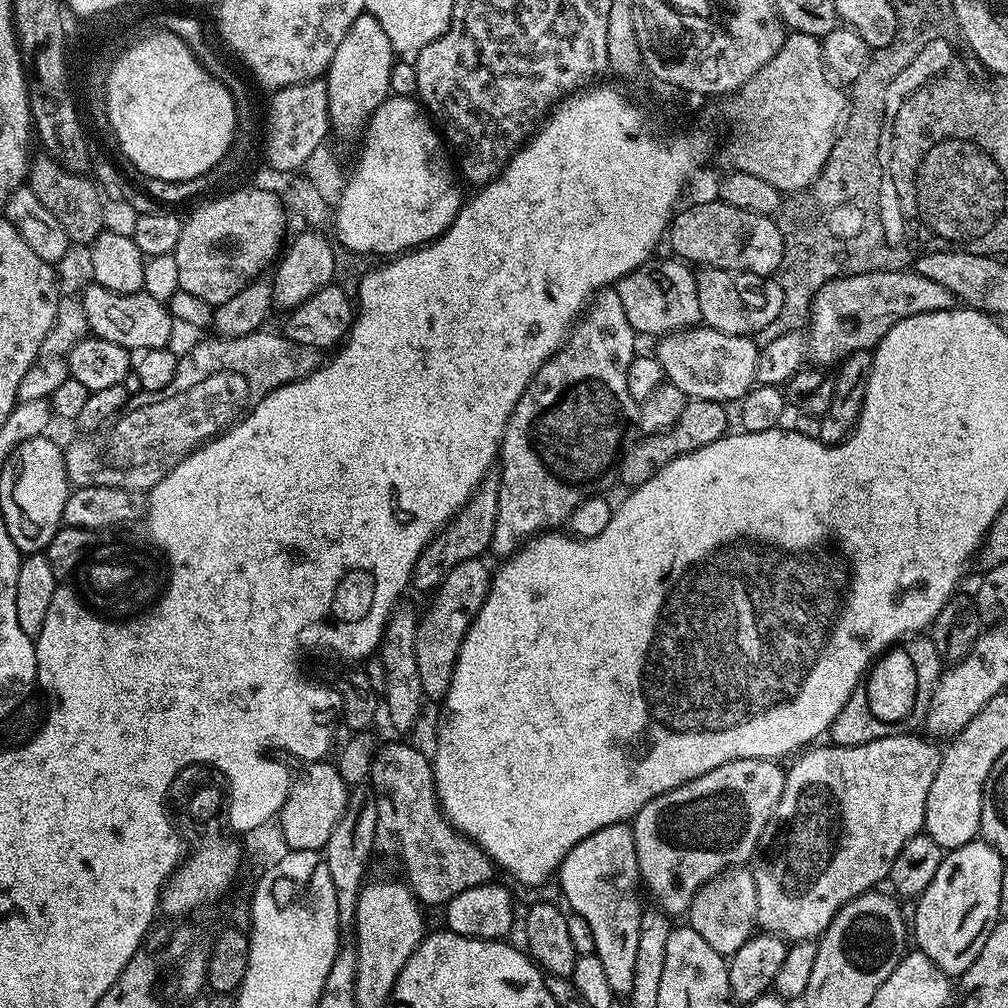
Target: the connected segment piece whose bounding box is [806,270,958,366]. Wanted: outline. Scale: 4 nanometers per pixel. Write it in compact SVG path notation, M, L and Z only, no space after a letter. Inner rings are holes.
M889 270L867 272L857 276L837 276L835 280L827 280L812 299L812 315L808 317L806 325L809 357L820 366L839 365L850 354L875 349L876 345L882 342L884 335L899 320L905 320L914 314L941 312L947 308L957 307L957 304L956 296L950 294L946 286L938 286L938 282L930 282L930 278L922 278L922 274L914 270Z

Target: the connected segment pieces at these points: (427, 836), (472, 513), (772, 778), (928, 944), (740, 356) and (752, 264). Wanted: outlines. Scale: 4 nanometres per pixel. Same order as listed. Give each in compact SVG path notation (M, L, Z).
M388 742L384 743L377 749L374 762L371 763L371 774L368 779L369 785L376 796L376 809L378 810L378 818L380 828L383 831L387 831L392 837L395 838L398 850L400 852L400 858L402 864L406 870L407 883L413 891L413 895L416 897L417 901L424 906L439 906L447 905L449 901L454 899L458 893L462 893L463 890L468 890L472 886L478 886L482 884L489 883L493 876L492 874L496 872L495 865L492 863L492 860L484 851L481 850L479 846L475 844L475 841L472 841L467 836L462 835L457 831L455 827L445 817L443 816L443 809L440 807L439 801L436 799L436 783L433 780L433 770L431 759L428 754L424 754L422 751L402 742Z
M489 474L484 477L479 488L470 499L466 506L447 524L437 532L433 540L422 550L418 562L412 571L411 591L416 591L423 598L431 597L442 586L446 574L454 570L467 560L481 559L492 547L492 535L494 526L498 518L498 494L500 493L500 477L496 474Z
M742 758L741 760L731 760L706 774L702 774L698 778L694 778L690 782L686 782L682 786L678 786L674 790L670 790L666 794L662 794L658 798L654 798L650 802L646 802L646 806L642 806L642 810L636 812L630 827L634 834L634 850L638 858L640 879L646 892L648 888L649 894L656 899L655 907L663 912L665 916L669 918L683 917L687 913L689 906L692 905L692 899L698 894L698 890L702 886L706 886L715 876L728 871L729 868L739 868L747 865L755 857L760 847L760 837L764 835L764 827L766 827L769 818L774 814L774 806L778 806L778 800L782 798L786 772L783 767L780 769L776 764L779 763L775 759Z
M979 838L970 841L966 846L958 846L951 850L945 851L942 866L938 866L938 874L934 874L934 882L930 882L930 886L926 886L926 890L920 897L916 908L916 932L914 928L914 940L916 936L915 947L919 951L926 953L932 961L943 970L950 978L959 978L964 975L966 969L972 965L974 958L978 958L978 954L982 954L982 946L986 946L986 938L990 938L990 934L994 930L994 926L999 924L1002 917L1000 914L1000 899L1002 898L1002 874L1006 870L1005 857L1000 855L998 850L990 847L985 840Z
M697 326L681 332L669 333L661 337L657 344L654 355L663 367L667 383L677 386L678 390L689 399L730 404L730 401L738 402L755 385L759 348L751 337L722 334L721 331L713 328Z
M711 198L712 200L708 200L705 204L692 204L689 208L681 207L679 211L673 215L671 225L666 233L667 243L672 243L672 248L677 257L681 261L687 262L692 266L703 266L705 268L721 268L722 270L726 270L727 272L731 272L733 274L741 274L740 272L749 272L749 277L752 278L768 278L773 274L779 273L780 263L782 262L782 254L784 253L784 239L782 238L782 234L780 233L780 225L777 223L773 217L763 216L762 214L750 214L750 210L738 210L738 206L726 206L722 203L718 198Z

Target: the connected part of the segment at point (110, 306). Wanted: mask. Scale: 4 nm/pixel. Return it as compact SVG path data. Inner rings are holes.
M90 282L84 286L80 294L91 335L100 340L113 342L129 352L148 351L167 347L171 341L174 321L167 305L156 298L151 298L145 292L132 292L130 295L120 295L102 287L101 284Z

